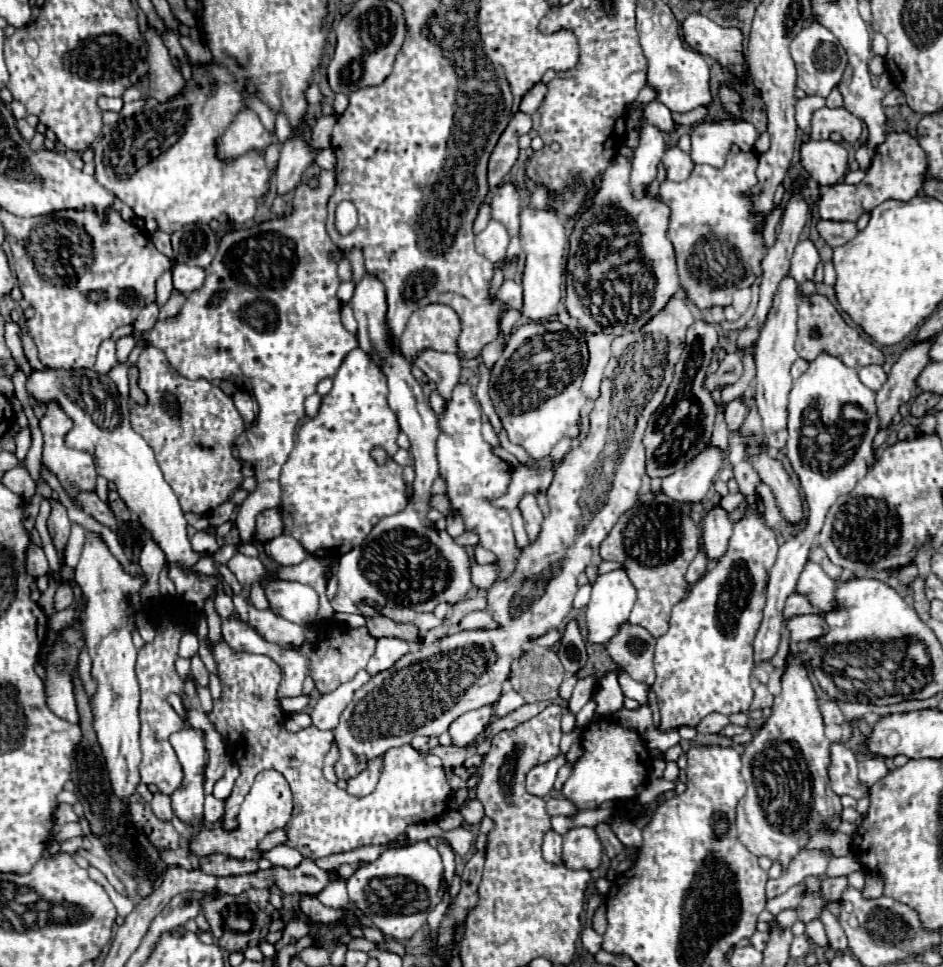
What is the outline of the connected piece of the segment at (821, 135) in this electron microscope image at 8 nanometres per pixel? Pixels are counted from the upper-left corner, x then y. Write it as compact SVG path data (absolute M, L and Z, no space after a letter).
M822 107L812 115L812 137L814 139L828 139L830 133L838 131L844 141L856 143L862 135L862 121L854 117L844 107Z

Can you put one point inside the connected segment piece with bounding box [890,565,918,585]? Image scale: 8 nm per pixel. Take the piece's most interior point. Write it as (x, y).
(908, 574)

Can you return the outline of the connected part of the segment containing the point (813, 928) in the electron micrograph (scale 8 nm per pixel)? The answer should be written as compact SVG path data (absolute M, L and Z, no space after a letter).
M812 919L806 923L806 935L818 945L818 947L828 947L828 939L824 933L824 925L820 919Z

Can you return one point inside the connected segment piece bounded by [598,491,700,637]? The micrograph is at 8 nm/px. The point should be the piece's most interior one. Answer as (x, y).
(655, 540)

